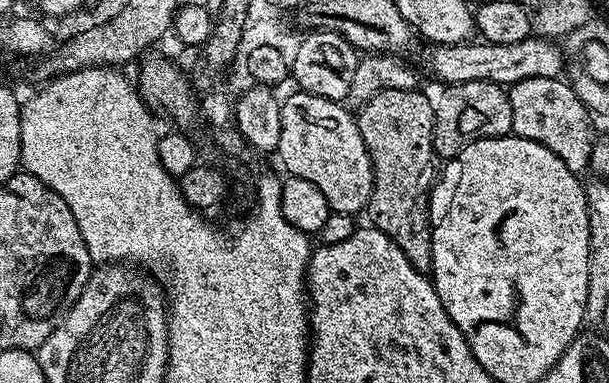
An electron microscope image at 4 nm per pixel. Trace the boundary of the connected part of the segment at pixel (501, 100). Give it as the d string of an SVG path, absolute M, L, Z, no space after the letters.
M468 81L442 88L433 106L433 152L438 158L456 158L471 143L513 133L509 94L502 86L486 81Z

